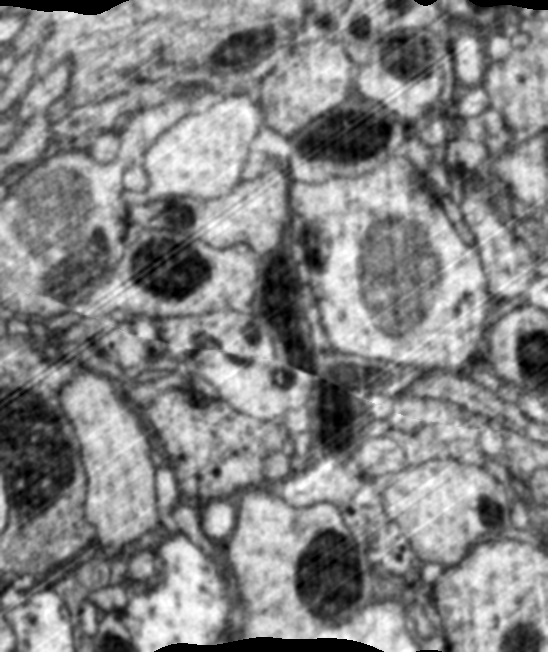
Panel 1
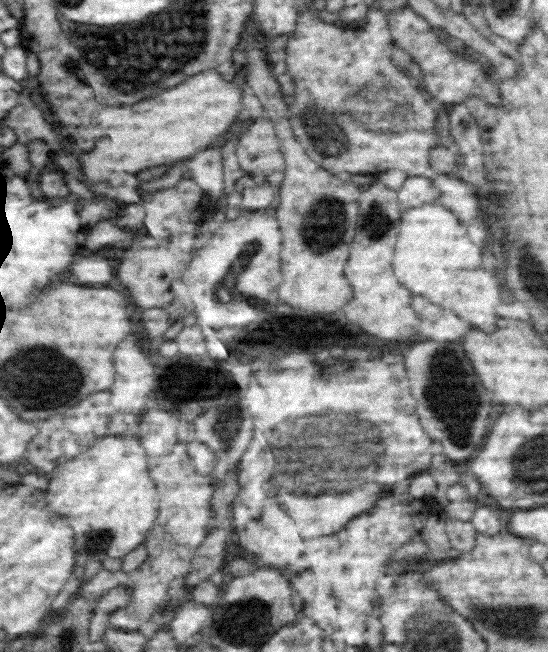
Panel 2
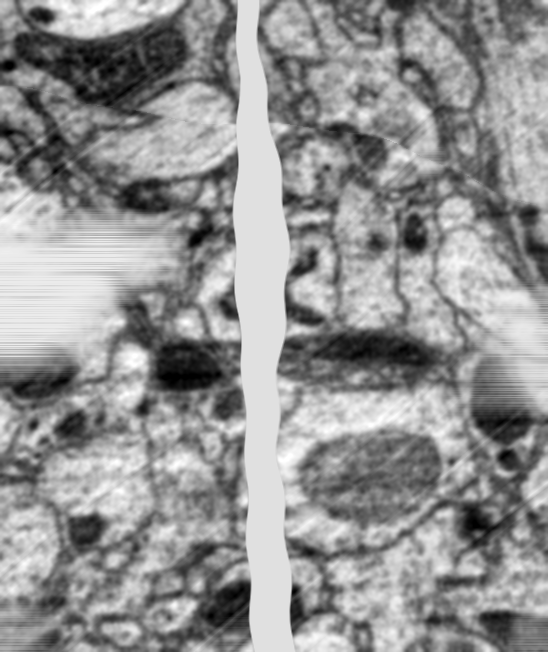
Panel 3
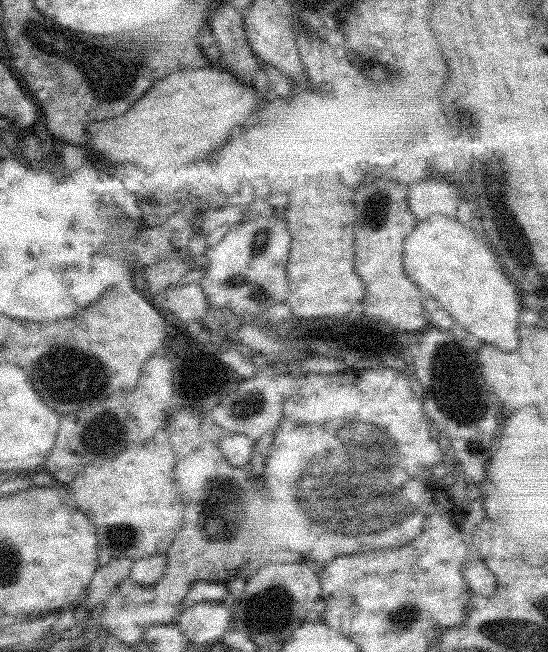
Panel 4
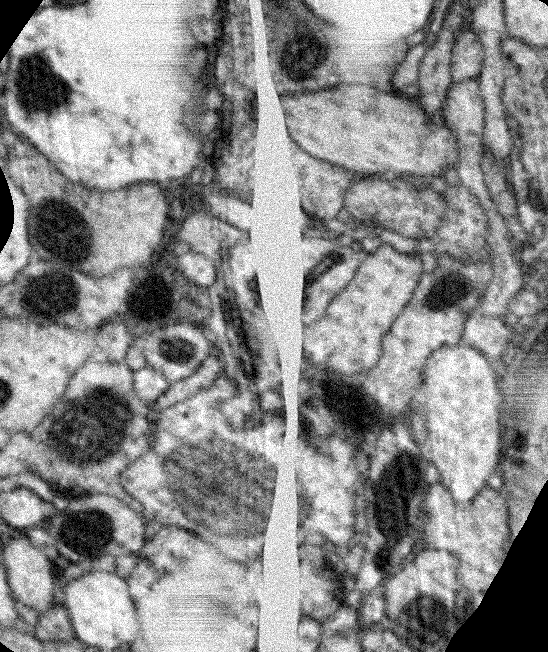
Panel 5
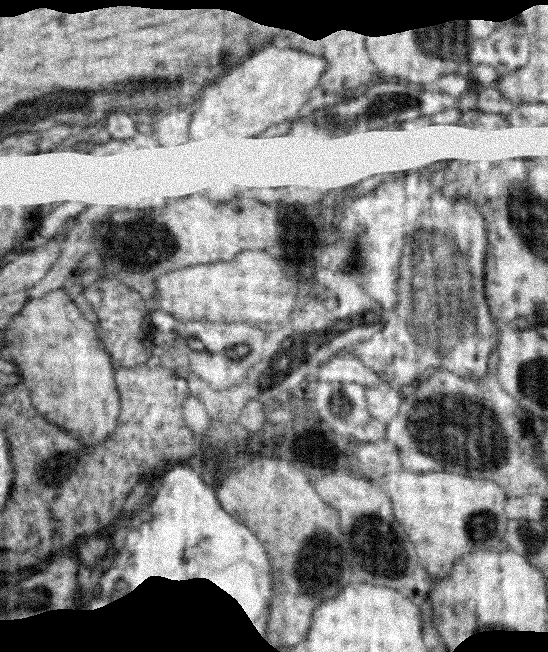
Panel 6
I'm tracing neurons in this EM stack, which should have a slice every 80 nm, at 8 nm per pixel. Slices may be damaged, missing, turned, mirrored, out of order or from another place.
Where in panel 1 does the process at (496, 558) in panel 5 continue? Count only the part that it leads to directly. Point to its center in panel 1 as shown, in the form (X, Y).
(310, 80)

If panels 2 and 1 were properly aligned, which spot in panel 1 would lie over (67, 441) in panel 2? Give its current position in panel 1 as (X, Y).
(391, 543)

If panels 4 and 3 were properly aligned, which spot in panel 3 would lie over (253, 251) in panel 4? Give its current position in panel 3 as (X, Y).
(302, 267)

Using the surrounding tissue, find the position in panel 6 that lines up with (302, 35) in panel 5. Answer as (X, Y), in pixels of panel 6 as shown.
(25, 488)

